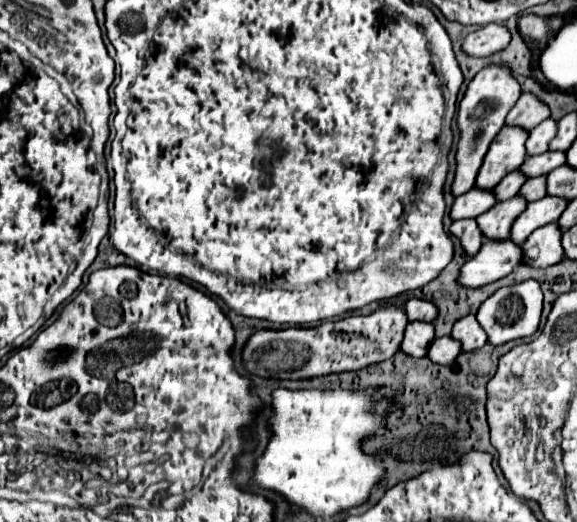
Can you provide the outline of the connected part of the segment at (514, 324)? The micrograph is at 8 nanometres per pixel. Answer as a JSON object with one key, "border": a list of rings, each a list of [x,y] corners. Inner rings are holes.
{"border":[[[530,279],[530,281],[524,281],[524,283],[512,285],[512,287],[498,289],[494,295],[490,295],[480,305],[476,319],[478,319],[480,327],[484,327],[484,331],[488,335],[488,343],[490,345],[502,345],[502,343],[508,343],[508,341],[514,341],[514,339],[532,337],[538,329],[540,313],[542,313],[540,283]]]}

